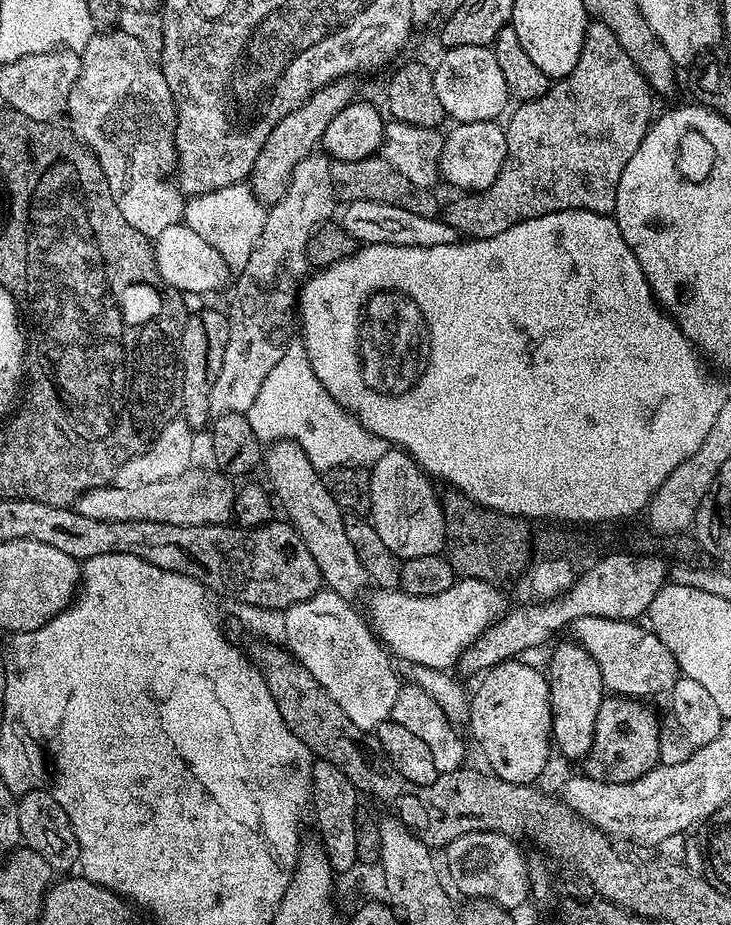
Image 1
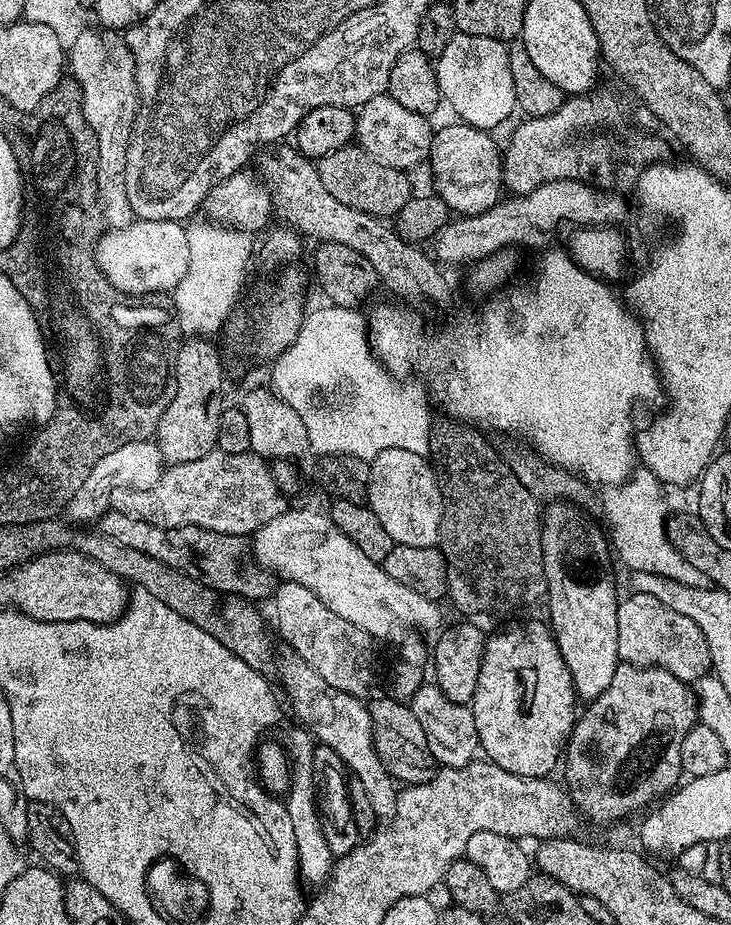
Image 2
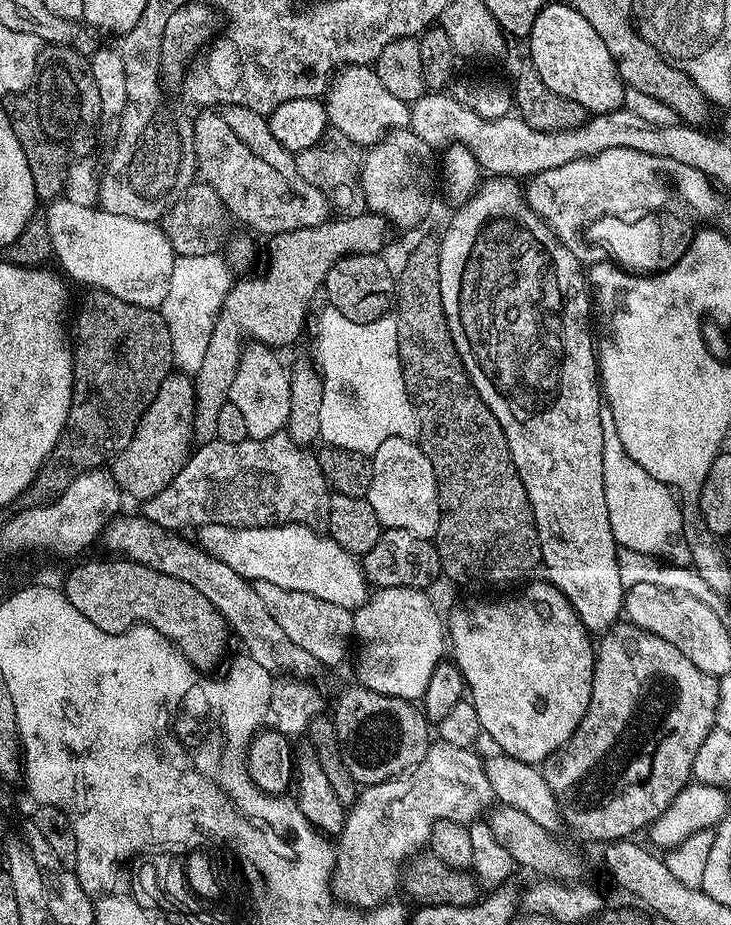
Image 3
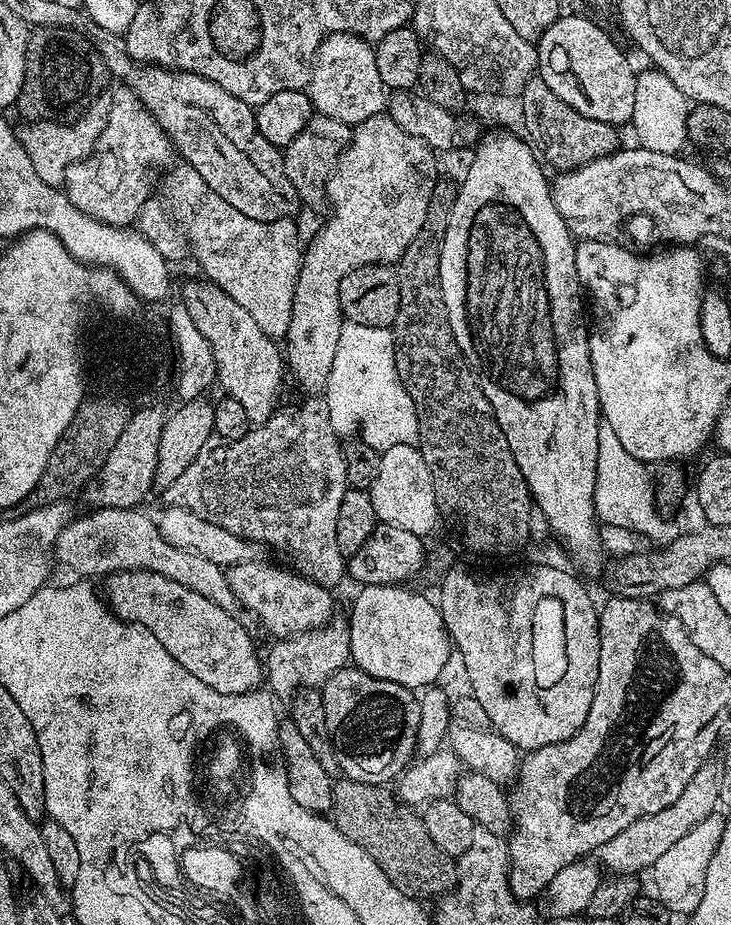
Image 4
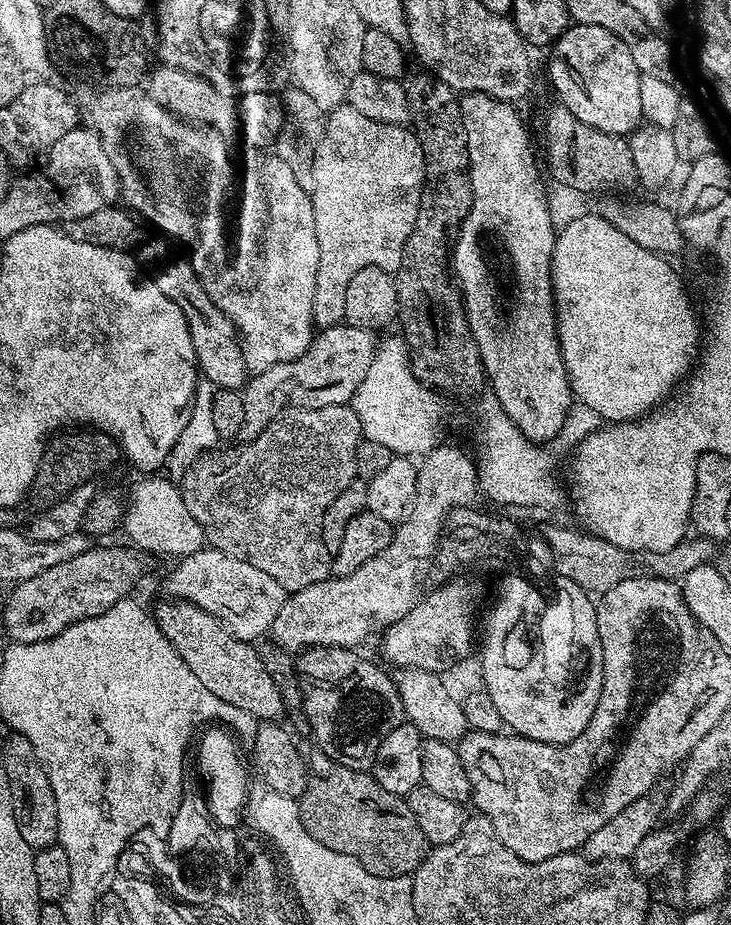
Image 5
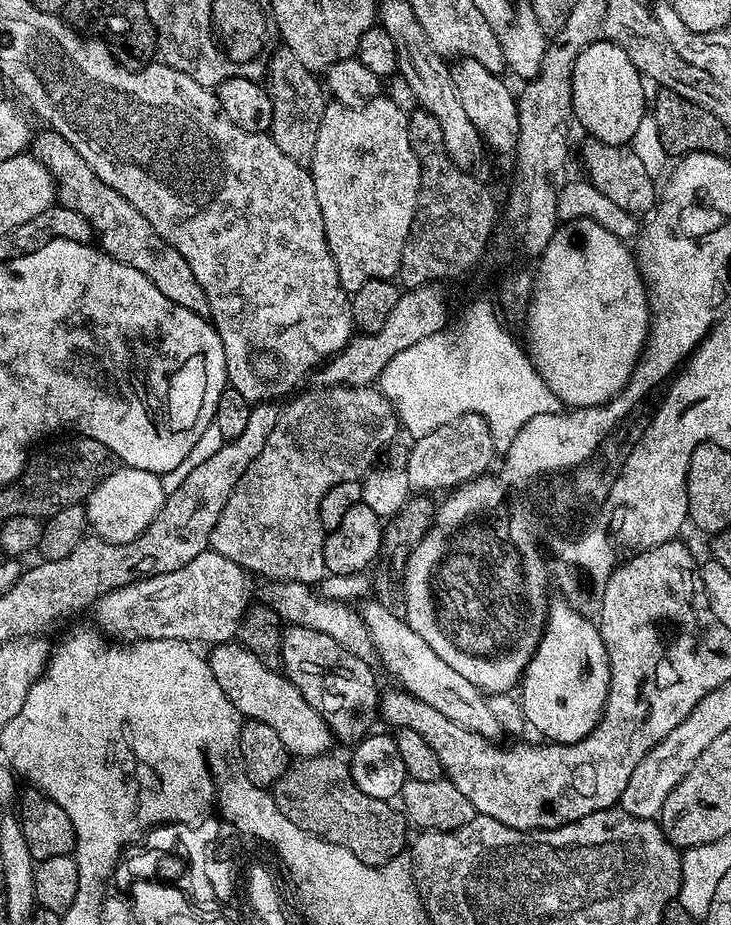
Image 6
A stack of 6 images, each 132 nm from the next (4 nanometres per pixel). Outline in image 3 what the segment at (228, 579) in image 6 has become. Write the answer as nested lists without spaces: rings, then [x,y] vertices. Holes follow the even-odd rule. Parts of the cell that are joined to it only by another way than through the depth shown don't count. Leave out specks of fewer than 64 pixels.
[[[255,581],[258,594],[262,594],[262,602],[266,602],[266,610],[274,614],[274,622],[286,630],[286,638],[294,642],[294,646],[302,646],[306,654],[314,654],[321,665],[340,664],[348,652],[348,643],[354,640],[352,631],[352,612],[342,606],[334,606],[334,602],[322,602],[322,598],[314,598],[314,594],[302,594],[298,590],[282,590],[282,586],[274,586],[274,582]]]

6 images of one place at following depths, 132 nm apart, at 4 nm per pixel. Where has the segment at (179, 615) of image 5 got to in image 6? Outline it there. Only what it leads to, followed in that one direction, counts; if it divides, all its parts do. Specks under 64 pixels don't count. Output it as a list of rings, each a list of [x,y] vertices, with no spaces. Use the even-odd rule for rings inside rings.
[[[239,642],[218,644],[207,653],[206,659],[214,678],[218,680],[218,686],[222,686],[222,694],[234,702],[236,711],[241,717],[258,722],[266,722],[278,738],[287,746],[293,757],[322,756],[329,751],[334,744],[334,737],[328,728],[324,717],[302,698],[302,694],[295,688],[288,677],[279,671],[262,666],[250,650],[246,650]]]

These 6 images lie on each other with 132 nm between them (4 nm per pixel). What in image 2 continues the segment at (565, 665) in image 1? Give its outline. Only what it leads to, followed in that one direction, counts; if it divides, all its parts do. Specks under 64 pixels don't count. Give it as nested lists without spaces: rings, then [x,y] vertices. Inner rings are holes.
[[[560,503],[547,505],[540,529],[548,583],[546,620],[562,654],[562,662],[570,670],[577,697],[591,702],[610,686],[610,678],[614,678],[614,670],[622,662],[618,654],[618,595],[615,582],[604,569],[608,556],[610,560],[610,544],[605,533],[601,529],[600,533],[582,513]]]

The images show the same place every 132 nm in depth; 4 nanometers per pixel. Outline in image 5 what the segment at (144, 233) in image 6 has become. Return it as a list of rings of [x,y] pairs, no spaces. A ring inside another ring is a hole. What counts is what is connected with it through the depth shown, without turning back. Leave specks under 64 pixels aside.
[[[159,239],[148,240],[144,245],[141,243],[138,260],[145,273],[152,277],[158,290],[162,290],[162,294],[166,294],[166,298],[170,298],[170,302],[174,302],[174,306],[178,306],[184,312],[203,379],[209,380],[217,389],[243,389],[250,373],[244,361],[244,346],[240,342],[236,327],[232,324],[232,319],[214,303],[210,294],[206,294],[187,255],[180,253],[179,256],[175,252],[177,249],[167,239]]]

